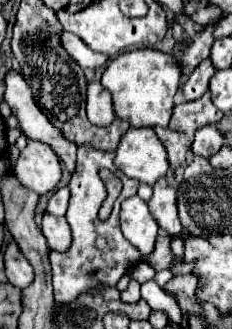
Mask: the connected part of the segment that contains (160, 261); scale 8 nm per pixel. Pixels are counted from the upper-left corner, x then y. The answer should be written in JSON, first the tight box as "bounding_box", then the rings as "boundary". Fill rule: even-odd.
{"bounding_box":[147,233,173,271],"boundary":[[[159,233],[157,243],[155,243],[155,251],[149,255],[147,261],[151,263],[151,267],[155,271],[161,271],[161,269],[169,267],[169,263],[173,261],[173,255],[169,251],[169,235],[167,233]]]}

